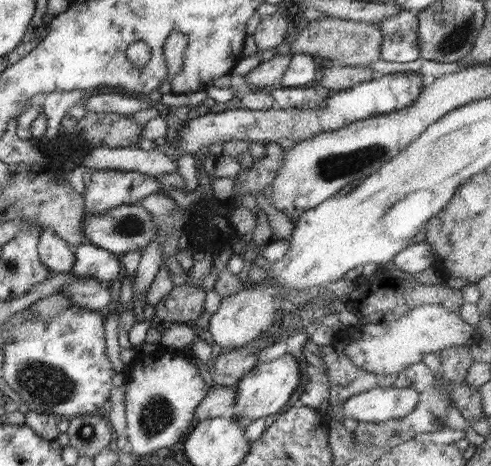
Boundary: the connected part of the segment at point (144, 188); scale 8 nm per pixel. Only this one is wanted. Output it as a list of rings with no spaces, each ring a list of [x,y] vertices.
[[[98,169],[91,173],[82,194],[85,209],[96,214],[112,207],[136,204],[153,193],[164,191],[155,177],[138,171]]]

